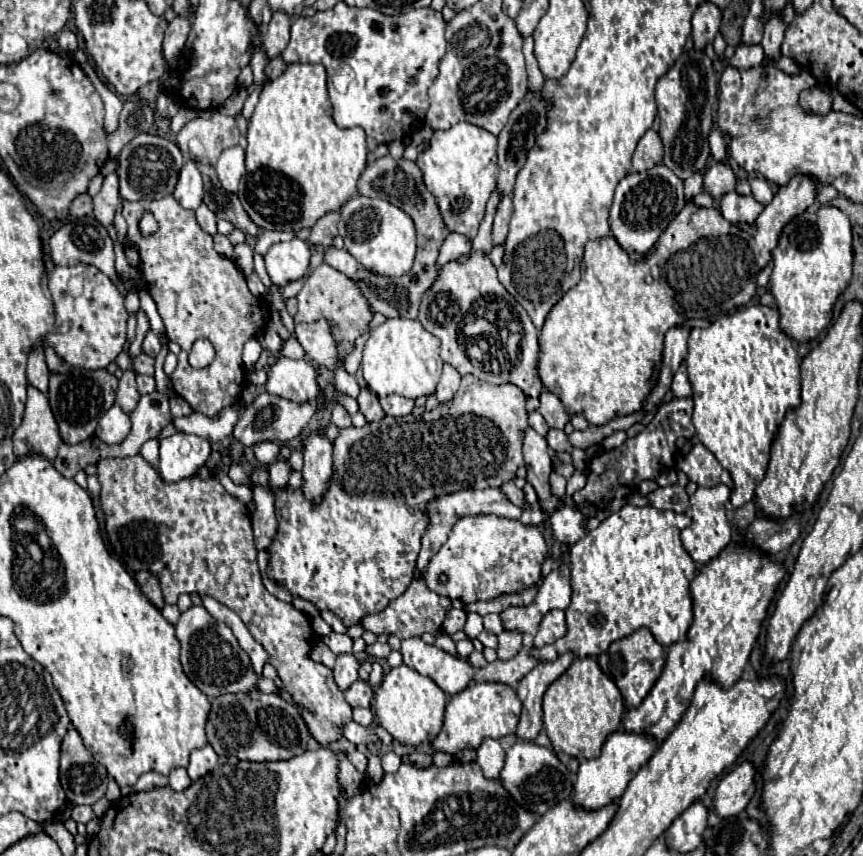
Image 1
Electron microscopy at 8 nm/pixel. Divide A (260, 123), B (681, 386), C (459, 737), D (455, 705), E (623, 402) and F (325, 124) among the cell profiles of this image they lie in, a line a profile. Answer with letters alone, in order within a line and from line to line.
A F
B
C D
E

